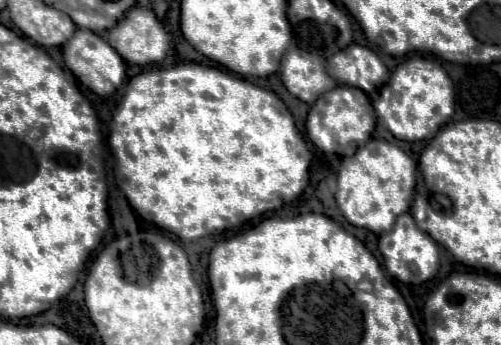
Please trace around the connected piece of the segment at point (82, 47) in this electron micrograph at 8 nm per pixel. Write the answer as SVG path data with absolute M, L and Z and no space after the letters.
M78 29L74 33L74 37L70 37L70 41L64 43L62 47L62 55L64 55L64 63L66 67L78 77L78 81L88 87L90 91L94 91L96 95L112 95L126 79L126 63L122 61L122 57L94 31L88 29Z

